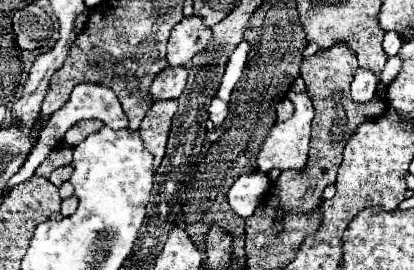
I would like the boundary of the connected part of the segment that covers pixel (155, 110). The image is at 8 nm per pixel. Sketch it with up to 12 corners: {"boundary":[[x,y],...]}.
{"boundary":[[176,100],[154,102],[140,124],[154,168],[166,150]]}

